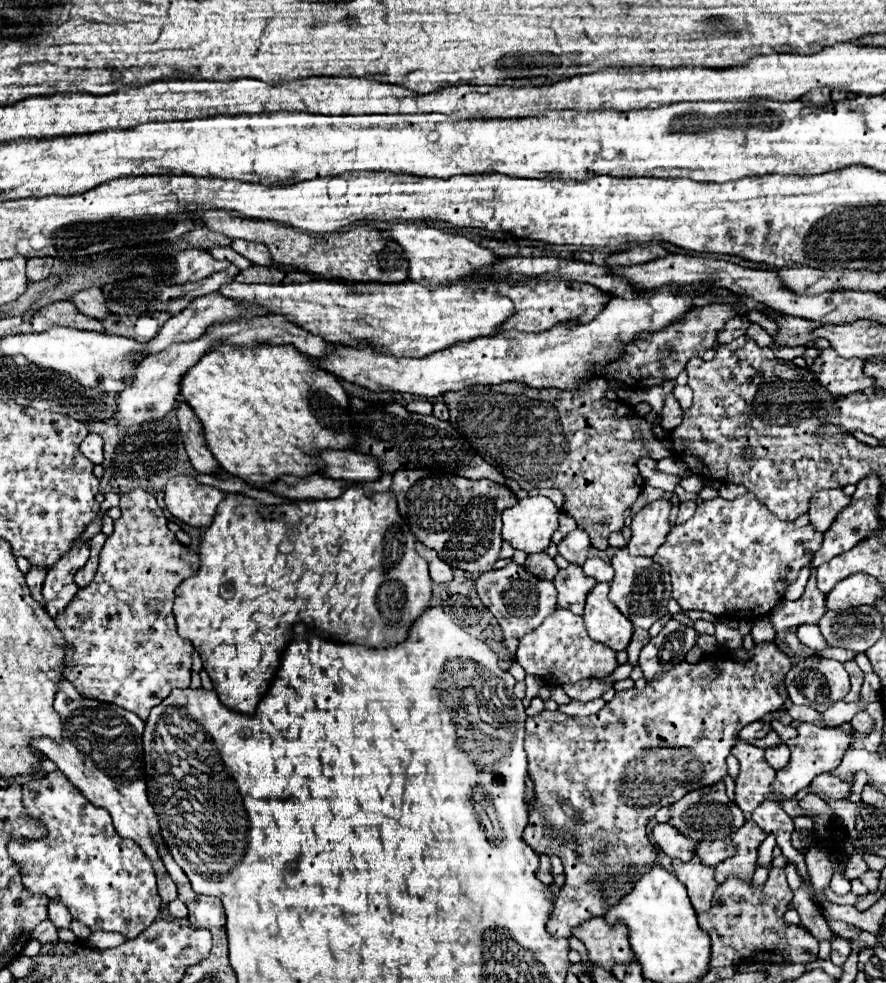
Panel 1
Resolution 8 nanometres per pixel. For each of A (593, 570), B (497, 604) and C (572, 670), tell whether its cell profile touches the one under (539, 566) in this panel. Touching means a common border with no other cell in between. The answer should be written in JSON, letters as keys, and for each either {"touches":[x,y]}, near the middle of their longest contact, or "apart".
{"A":"apart","B":{"touches":[536,575]},"C":"apart"}

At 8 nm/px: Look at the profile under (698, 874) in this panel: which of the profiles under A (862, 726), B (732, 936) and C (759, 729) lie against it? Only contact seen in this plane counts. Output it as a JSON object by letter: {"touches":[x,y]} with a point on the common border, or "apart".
{"A":"apart","B":{"touches":[710,902]},"C":"apart"}

